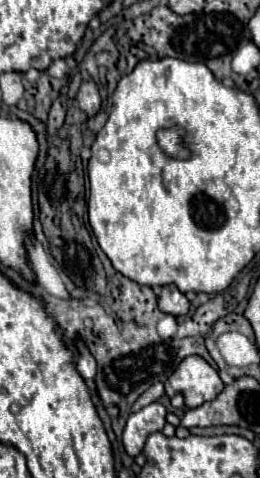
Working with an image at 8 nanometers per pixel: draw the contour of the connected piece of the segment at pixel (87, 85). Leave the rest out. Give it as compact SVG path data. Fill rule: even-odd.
M87 80L81 84L79 92L77 92L77 106L87 114L87 116L95 116L101 108L101 96L99 96L99 88L93 80Z

